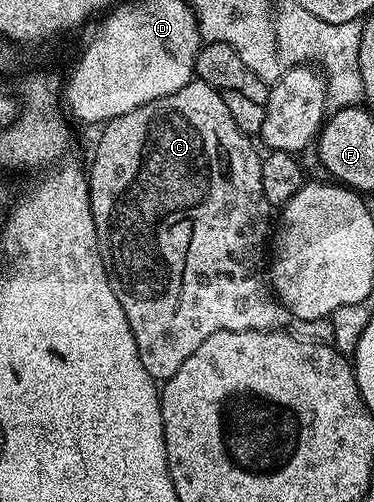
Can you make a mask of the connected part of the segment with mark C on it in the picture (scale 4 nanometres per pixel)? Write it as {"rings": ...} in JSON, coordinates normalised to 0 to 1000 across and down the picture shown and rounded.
{"rings":[[[524,157],[500,165],[500,173],[479,173],[479,181],[465,181],[457,189],[436,189],[436,197],[414,197],[404,205],[382,205],[382,213],[361,213],[361,221],[340,221],[340,229],[318,229],[307,237],[278,243],[275,255],[267,259],[270,275],[259,281],[259,291],[249,297],[249,323],[233,329],[233,359],[238,363],[238,402],[243,404],[243,428],[251,436],[254,460],[259,462],[259,498],[275,520],[275,532],[286,540],[286,556],[297,564],[297,580],[307,580],[307,596],[318,596],[318,612],[329,612],[329,620],[340,627],[340,643],[350,643],[350,659],[361,667],[361,683],[372,691],[372,715],[382,723],[382,731],[393,731],[393,747],[404,747],[412,759],[439,763],[449,759],[457,747],[468,747],[468,739],[479,739],[479,731],[489,731],[489,715],[500,715],[511,707],[511,699],[521,699],[521,691],[532,691],[532,683],[543,683],[543,675],[553,675],[564,667],[575,667],[575,659],[741,659],[754,653],[767,624],[746,606],[722,562],[714,558],[714,496],[698,486],[711,486],[714,474],[725,464],[725,440],[719,448],[719,422],[725,410],[719,398],[703,388],[703,365],[698,363],[698,315],[695,303],[676,299],[668,275],[650,259],[634,251],[628,237],[618,237],[618,221],[607,221],[607,205],[596,205],[596,197],[586,197],[586,189],[553,165]]]}

